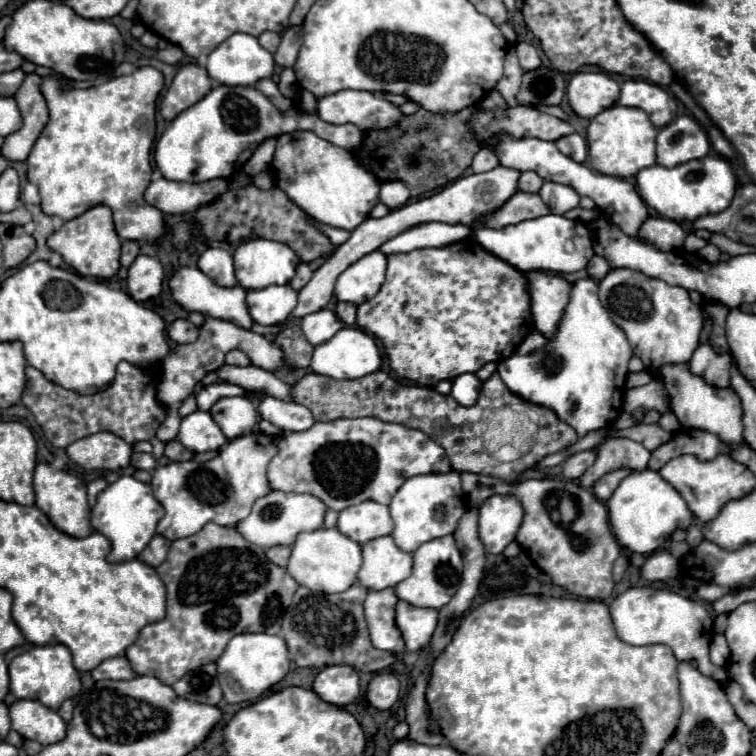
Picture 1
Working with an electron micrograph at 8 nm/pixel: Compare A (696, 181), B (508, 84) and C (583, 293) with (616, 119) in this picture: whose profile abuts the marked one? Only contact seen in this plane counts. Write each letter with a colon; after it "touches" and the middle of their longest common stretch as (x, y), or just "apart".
A: touches (644, 167)
B: apart
C: apart

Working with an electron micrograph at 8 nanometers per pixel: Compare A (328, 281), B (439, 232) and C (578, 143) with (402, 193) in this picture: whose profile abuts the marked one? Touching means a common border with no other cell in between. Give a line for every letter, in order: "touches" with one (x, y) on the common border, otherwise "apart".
A: touches (400, 206)
B: apart
C: apart

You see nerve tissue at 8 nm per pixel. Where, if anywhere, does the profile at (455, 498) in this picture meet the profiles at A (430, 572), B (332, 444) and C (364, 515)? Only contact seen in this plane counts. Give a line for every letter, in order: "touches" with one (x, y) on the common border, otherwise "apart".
A: touches (428, 541)
B: touches (417, 475)
C: touches (391, 518)

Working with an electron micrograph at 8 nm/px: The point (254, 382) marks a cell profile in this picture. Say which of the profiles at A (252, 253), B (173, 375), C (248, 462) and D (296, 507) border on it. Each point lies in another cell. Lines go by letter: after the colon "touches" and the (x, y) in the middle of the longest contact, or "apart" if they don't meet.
A: apart
B: touches (261, 367)
C: apart
D: apart

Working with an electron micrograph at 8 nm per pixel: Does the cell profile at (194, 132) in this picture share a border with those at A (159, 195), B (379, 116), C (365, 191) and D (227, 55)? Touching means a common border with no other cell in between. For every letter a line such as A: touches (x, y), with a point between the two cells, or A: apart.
A: touches (193, 181)
B: touches (341, 123)
C: touches (318, 137)
D: touches (235, 85)

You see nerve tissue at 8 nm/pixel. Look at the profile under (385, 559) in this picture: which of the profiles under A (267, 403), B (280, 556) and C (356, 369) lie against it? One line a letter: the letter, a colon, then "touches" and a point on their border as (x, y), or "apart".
A: apart
B: apart
C: apart

